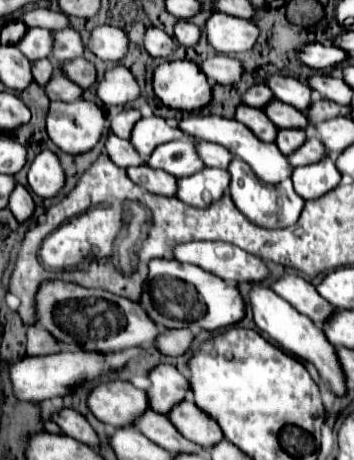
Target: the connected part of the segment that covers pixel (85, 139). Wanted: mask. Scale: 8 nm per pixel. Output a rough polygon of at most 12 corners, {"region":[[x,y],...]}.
{"region":[[88,100],[50,102],[46,128],[66,154],[88,152],[104,112]]}

